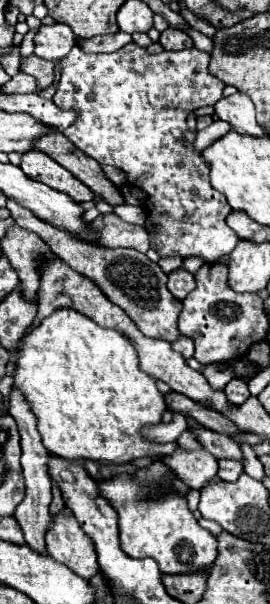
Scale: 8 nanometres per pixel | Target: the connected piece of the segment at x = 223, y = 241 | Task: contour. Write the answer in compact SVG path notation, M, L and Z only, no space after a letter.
M132 42L112 54L90 54L74 44L70 54L60 60L60 84L52 100L56 106L64 110L72 108L80 114L78 120L64 130L64 136L98 164L112 164L124 170L128 182L138 186L148 196L146 230L150 232L150 242L158 246L160 256L200 256L208 262L216 262L222 254L230 254L238 242L236 232L232 232L224 222L232 208L228 206L224 194L210 186L208 166L204 166L198 154L190 150L194 134L190 134L186 126L190 112L200 106L212 106L222 98L224 82L210 74L208 64L210 54L198 48L148 54L146 48Z

